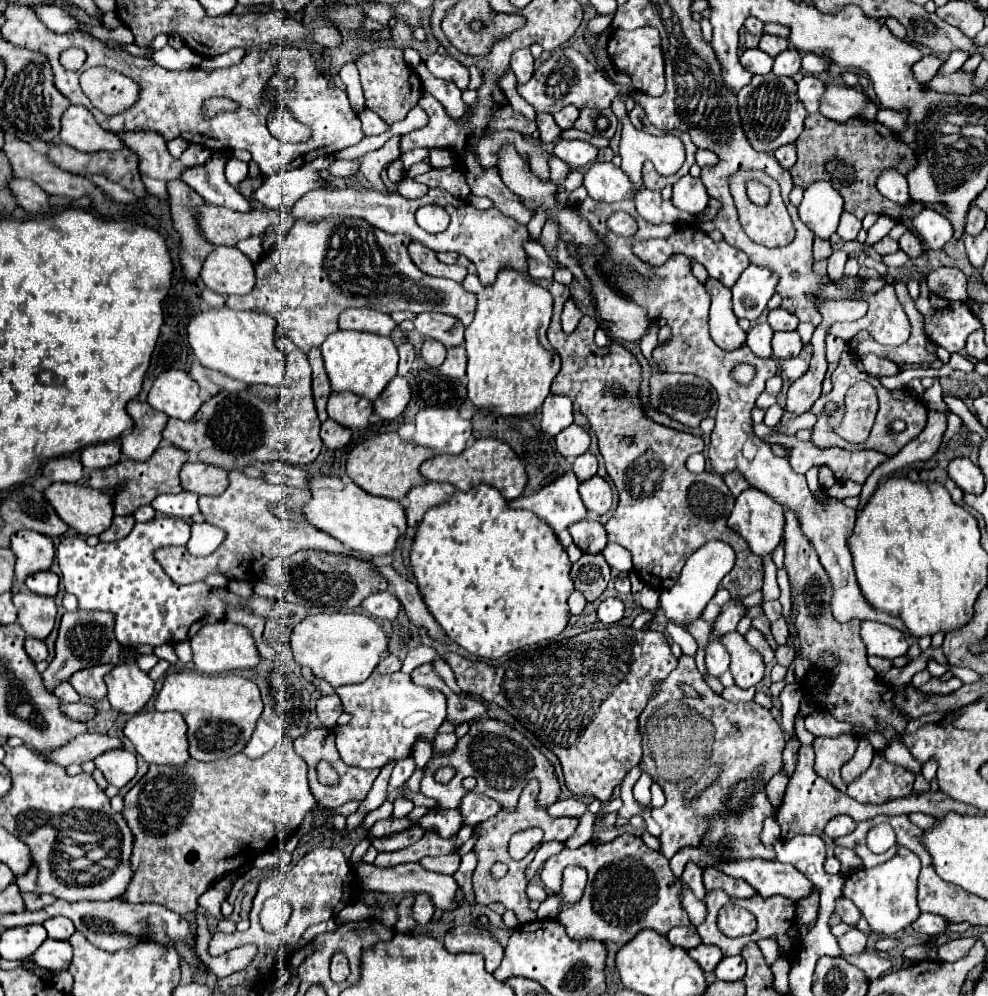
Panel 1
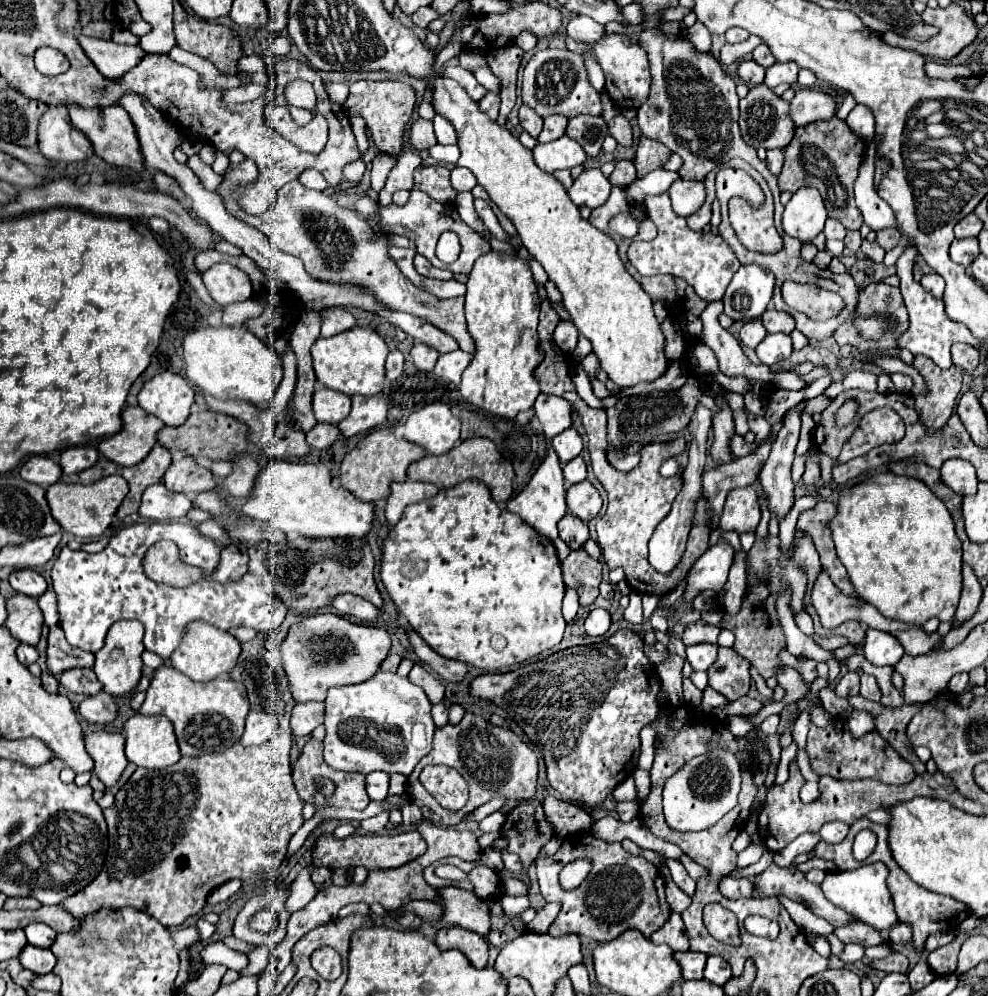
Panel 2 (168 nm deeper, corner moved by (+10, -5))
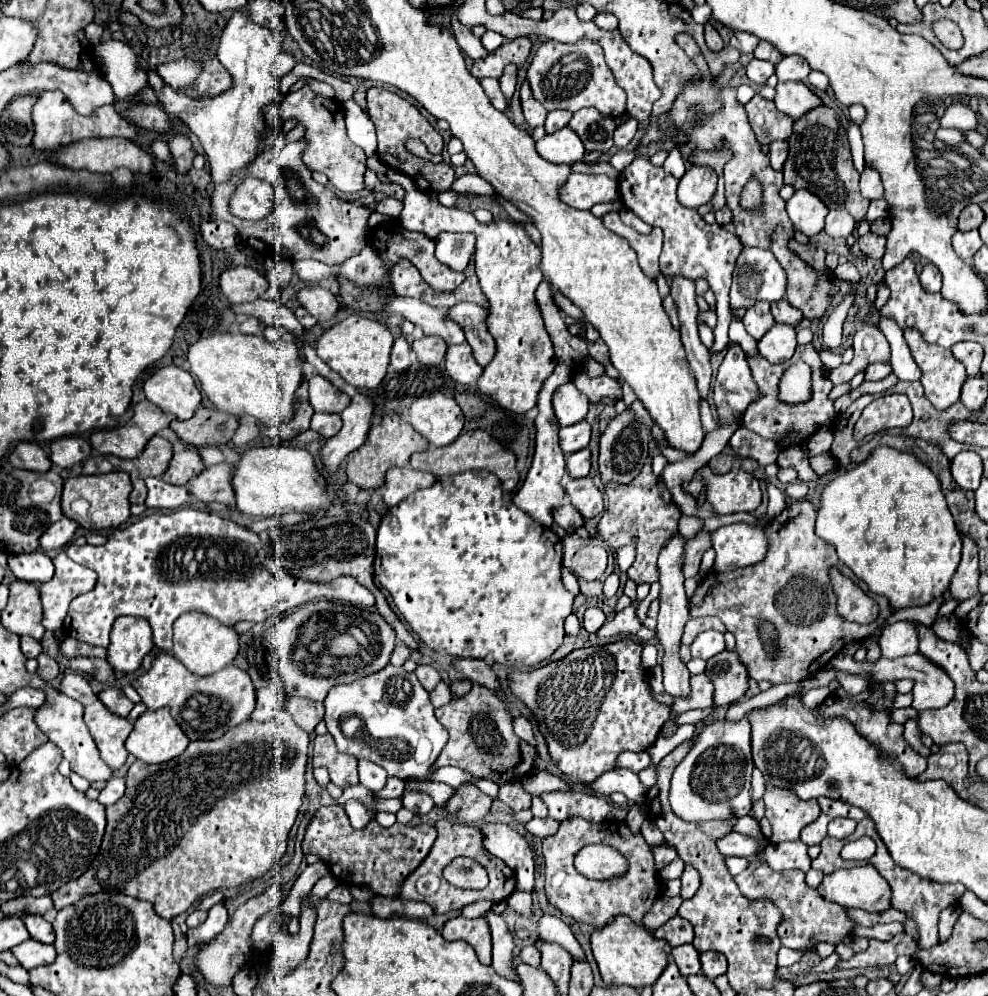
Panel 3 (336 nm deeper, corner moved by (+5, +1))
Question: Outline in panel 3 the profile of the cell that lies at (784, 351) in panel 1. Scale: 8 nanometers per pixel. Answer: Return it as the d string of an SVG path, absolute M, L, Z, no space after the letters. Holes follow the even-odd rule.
M774 325L760 341L758 351L770 363L788 361L796 349L796 331L790 325Z

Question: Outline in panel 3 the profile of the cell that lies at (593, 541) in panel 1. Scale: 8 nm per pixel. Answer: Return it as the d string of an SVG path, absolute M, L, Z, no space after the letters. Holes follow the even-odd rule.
M566 503L566 505L562 505L560 509L554 511L554 521L556 521L560 527L564 527L568 533L574 533L578 527L584 525L582 515L580 515L578 509L574 509L570 503Z

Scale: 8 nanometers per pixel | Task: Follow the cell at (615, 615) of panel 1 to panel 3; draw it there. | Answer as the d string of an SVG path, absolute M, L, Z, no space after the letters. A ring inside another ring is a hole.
M588 607L586 613L584 613L584 629L588 633L596 633L606 621L606 615L600 607Z

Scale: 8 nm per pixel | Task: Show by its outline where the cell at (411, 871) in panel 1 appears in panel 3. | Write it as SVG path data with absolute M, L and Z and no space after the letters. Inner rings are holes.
M492 909L484 913L484 919L488 921L490 933L492 933L492 967L504 977L516 977L516 973L512 971L514 943L512 943L512 933L508 931L508 925Z

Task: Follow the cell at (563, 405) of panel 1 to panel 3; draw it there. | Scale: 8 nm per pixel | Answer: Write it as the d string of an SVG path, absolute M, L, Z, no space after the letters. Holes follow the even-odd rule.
M572 381L560 385L552 395L552 407L560 427L582 421L588 413L588 397L576 389Z

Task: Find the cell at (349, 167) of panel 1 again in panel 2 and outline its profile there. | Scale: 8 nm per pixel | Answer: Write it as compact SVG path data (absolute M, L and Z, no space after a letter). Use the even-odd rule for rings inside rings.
M357 159L355 163L349 163L349 165L345 167L345 177L347 177L347 181L359 181L359 179L363 177L363 173L365 173L365 163L363 163L361 159Z

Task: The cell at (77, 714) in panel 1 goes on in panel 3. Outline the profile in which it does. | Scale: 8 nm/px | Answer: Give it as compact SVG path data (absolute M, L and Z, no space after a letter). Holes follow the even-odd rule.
M106 687L106 689L102 689L98 693L98 699L104 703L104 707L108 711L112 711L114 715L120 715L120 717L128 717L128 713L134 707L134 703L118 687Z

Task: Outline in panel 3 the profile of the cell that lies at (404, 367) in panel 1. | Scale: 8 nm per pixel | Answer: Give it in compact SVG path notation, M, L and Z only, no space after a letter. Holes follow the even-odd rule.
M398 337L398 339L394 341L392 355L390 355L390 365L392 365L394 371L404 371L404 369L410 365L410 361L408 361L408 351L410 351L410 347L408 347L406 339L404 339L404 337Z

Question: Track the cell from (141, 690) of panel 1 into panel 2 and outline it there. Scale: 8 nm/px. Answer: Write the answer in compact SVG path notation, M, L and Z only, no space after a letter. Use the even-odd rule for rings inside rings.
M139 621L113 623L113 627L107 633L105 645L95 653L95 665L93 665L97 679L103 683L103 691L111 695L129 695L131 689L137 687L141 679L141 667L143 667L141 653L145 651L143 633L145 629L141 627Z

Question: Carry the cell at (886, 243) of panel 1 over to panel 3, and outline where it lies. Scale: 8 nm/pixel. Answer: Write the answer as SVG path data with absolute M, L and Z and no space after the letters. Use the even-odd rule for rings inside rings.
M868 233L868 235L864 235L864 237L858 239L858 245L860 245L860 249L862 249L864 255L874 257L874 259L880 259L884 255L886 239L884 237L878 237L874 233Z

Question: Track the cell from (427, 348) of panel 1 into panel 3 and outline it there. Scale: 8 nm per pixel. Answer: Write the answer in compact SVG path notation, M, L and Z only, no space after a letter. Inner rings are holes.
M440 337L414 339L412 349L416 351L418 361L424 365L440 365L446 355L446 343Z

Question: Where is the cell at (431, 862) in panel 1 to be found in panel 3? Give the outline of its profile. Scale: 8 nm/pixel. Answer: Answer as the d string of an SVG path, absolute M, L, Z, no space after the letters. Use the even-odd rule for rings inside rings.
M458 857L450 865L446 865L444 879L462 889L484 889L488 885L486 869L468 857Z

